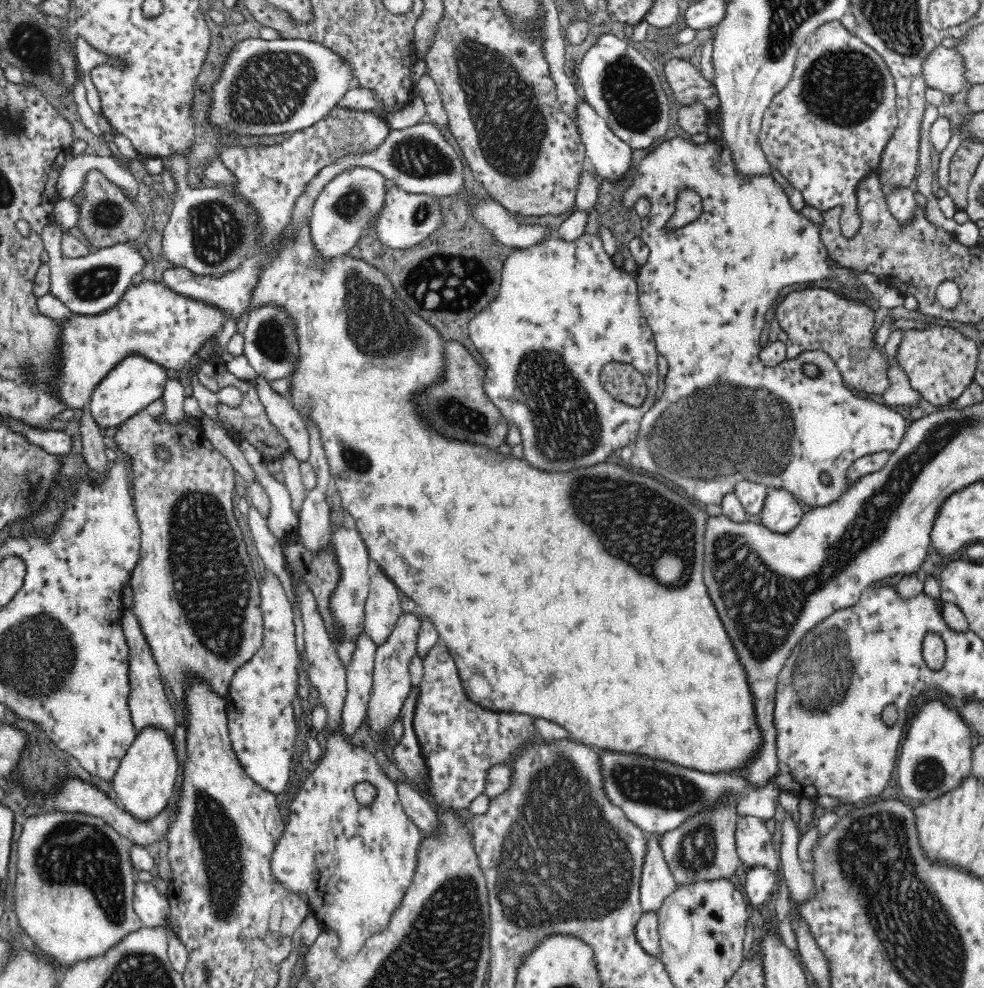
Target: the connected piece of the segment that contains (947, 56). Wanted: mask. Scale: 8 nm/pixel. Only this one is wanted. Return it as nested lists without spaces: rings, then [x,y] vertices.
[[[938,45],[922,63],[922,74],[927,87],[937,88],[943,94],[956,94],[965,84],[965,64],[953,49]]]

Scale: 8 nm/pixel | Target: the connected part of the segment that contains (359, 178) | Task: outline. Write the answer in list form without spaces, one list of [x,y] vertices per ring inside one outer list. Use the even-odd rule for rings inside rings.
[[[356,166],[340,172],[324,186],[316,204],[313,205],[309,226],[320,257],[329,259],[349,250],[375,226],[376,216],[384,208],[387,190],[386,178],[372,167]]]

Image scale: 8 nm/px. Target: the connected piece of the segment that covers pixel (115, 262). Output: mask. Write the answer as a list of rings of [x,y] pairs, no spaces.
[[[55,223],[45,227],[42,232],[43,248],[48,252],[50,269],[49,294],[54,295],[72,313],[92,316],[114,308],[132,285],[132,276],[138,274],[145,264],[144,252],[133,242],[104,247],[96,253],[68,258],[62,255],[60,234],[63,231]]]

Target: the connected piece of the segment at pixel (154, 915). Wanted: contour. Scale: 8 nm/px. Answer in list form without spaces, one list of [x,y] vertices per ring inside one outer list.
[[[137,881],[133,892],[133,909],[144,927],[168,926],[171,908],[169,899],[155,887],[155,881]]]

